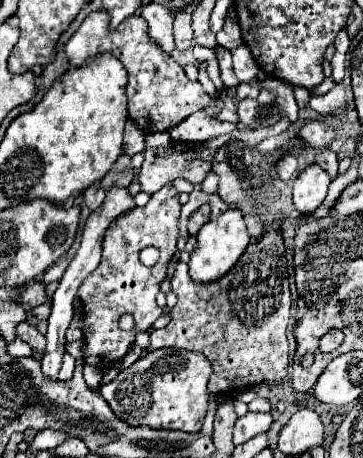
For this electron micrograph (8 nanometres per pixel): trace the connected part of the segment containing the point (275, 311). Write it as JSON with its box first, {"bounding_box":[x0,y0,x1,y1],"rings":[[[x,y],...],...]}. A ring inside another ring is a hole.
{"bounding_box":[148,223,290,393],"rings":[[[272,223],[272,231],[256,243],[248,245],[242,259],[232,267],[230,275],[224,275],[218,283],[196,285],[188,275],[188,265],[178,263],[172,277],[172,291],[178,295],[178,303],[170,311],[172,321],[164,329],[150,333],[148,353],[162,347],[178,347],[188,351],[200,351],[212,361],[212,375],[208,381],[210,393],[240,393],[258,383],[282,383],[288,377],[288,339],[286,327],[290,319],[290,289],[286,273],[286,249],[280,235],[280,223]]]}

